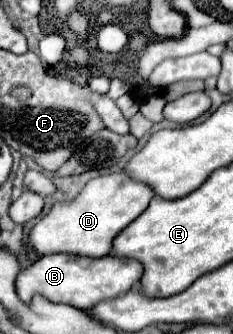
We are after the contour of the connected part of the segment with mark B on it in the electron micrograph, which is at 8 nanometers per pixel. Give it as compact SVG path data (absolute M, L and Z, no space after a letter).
M66 253L44 255L32 265L24 267L16 277L16 293L22 303L30 303L34 295L40 295L52 303L66 303L76 309L90 309L96 301L118 297L130 291L142 277L142 265L132 259L120 259L114 255L92 257L72 257Z

